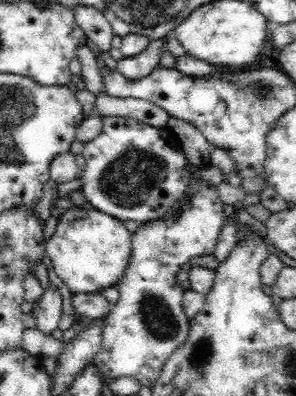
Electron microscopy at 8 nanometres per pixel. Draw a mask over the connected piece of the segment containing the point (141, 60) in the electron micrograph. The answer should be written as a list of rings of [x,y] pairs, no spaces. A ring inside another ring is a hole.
[[[150,41],[150,44],[133,57],[121,58],[117,60],[117,71],[126,80],[138,80],[144,78],[154,70],[158,64],[158,55],[162,50],[162,41]]]

